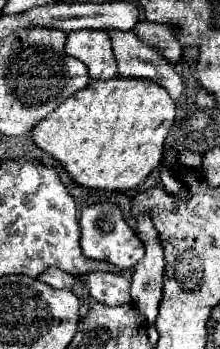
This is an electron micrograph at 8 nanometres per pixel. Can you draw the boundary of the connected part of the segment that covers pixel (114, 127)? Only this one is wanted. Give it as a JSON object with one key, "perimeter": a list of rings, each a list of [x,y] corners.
{"perimeter":[[[114,76],[110,80],[90,80],[90,84],[78,94],[62,102],[52,114],[48,114],[38,126],[34,126],[32,140],[52,154],[70,172],[80,186],[100,190],[132,190],[144,178],[160,166],[166,136],[176,120],[176,104],[168,92],[154,80]]]}

